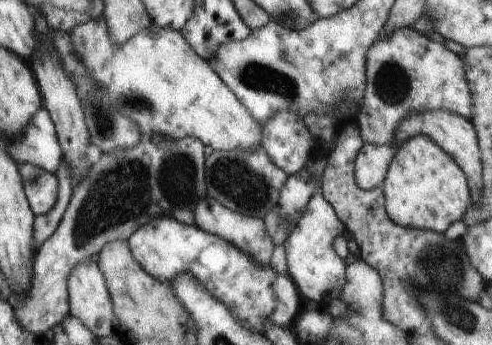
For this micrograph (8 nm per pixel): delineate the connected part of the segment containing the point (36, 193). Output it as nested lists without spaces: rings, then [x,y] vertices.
[[[21,165],[21,173],[25,177],[25,189],[29,201],[37,215],[49,215],[59,205],[61,197],[61,177],[41,169],[37,165]]]

